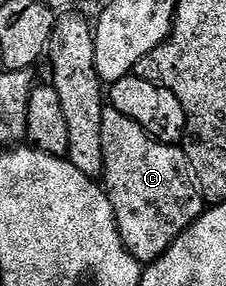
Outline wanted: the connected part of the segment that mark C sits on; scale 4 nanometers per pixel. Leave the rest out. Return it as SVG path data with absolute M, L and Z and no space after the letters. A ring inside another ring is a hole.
M103 108L104 169L101 180L116 215L124 247L143 263L153 263L204 212L202 191L190 171L185 148L153 141L132 119L120 111Z

